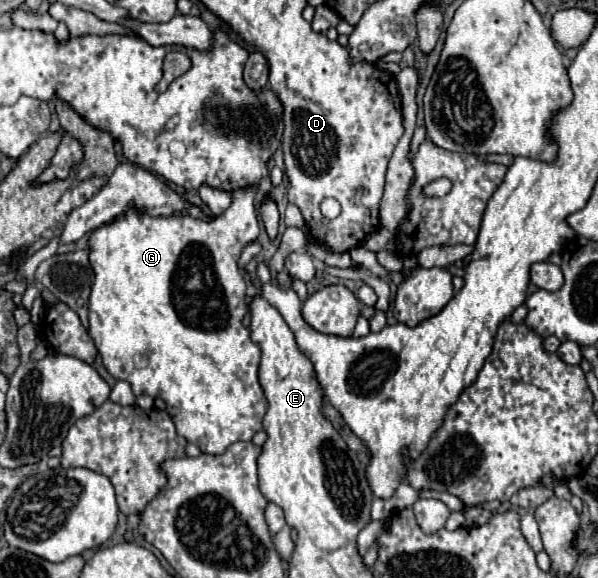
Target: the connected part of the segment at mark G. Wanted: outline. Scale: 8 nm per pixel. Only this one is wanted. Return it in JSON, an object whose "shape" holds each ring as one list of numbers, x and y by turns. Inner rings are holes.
{"shape":[[258,184,248,186,246,190,236,190,232,192,232,203,228,206,228,210,214,218,210,224,206,220,196,220,192,216,168,216,168,218,150,218,144,212,136,212,130,210,128,214,124,214,122,218,116,218,110,224,100,226,88,240,90,246,90,262,94,268,94,286,90,292,90,304,88,304,88,320,90,320,90,336,102,356,102,362,106,366,106,370,116,378,116,380,126,380,132,386,132,392,136,396,140,394,148,394,152,398,162,398,166,402,166,412,170,414,176,432,180,436,184,436,190,444,196,444,204,454,222,454,226,452,226,448,234,442,240,440,252,440,252,436,256,432,262,430,262,418,266,414,268,402,266,396,258,384,258,364,260,364,260,348,258,344,250,338,250,328,242,324,242,318,246,314,246,304,244,304,244,296,246,296,246,280,244,280,244,272,238,268,238,258,240,252,244,250,246,244,254,242,260,234,258,228,258,220,256,220,256,212,254,212,254,196,258,192]]}

